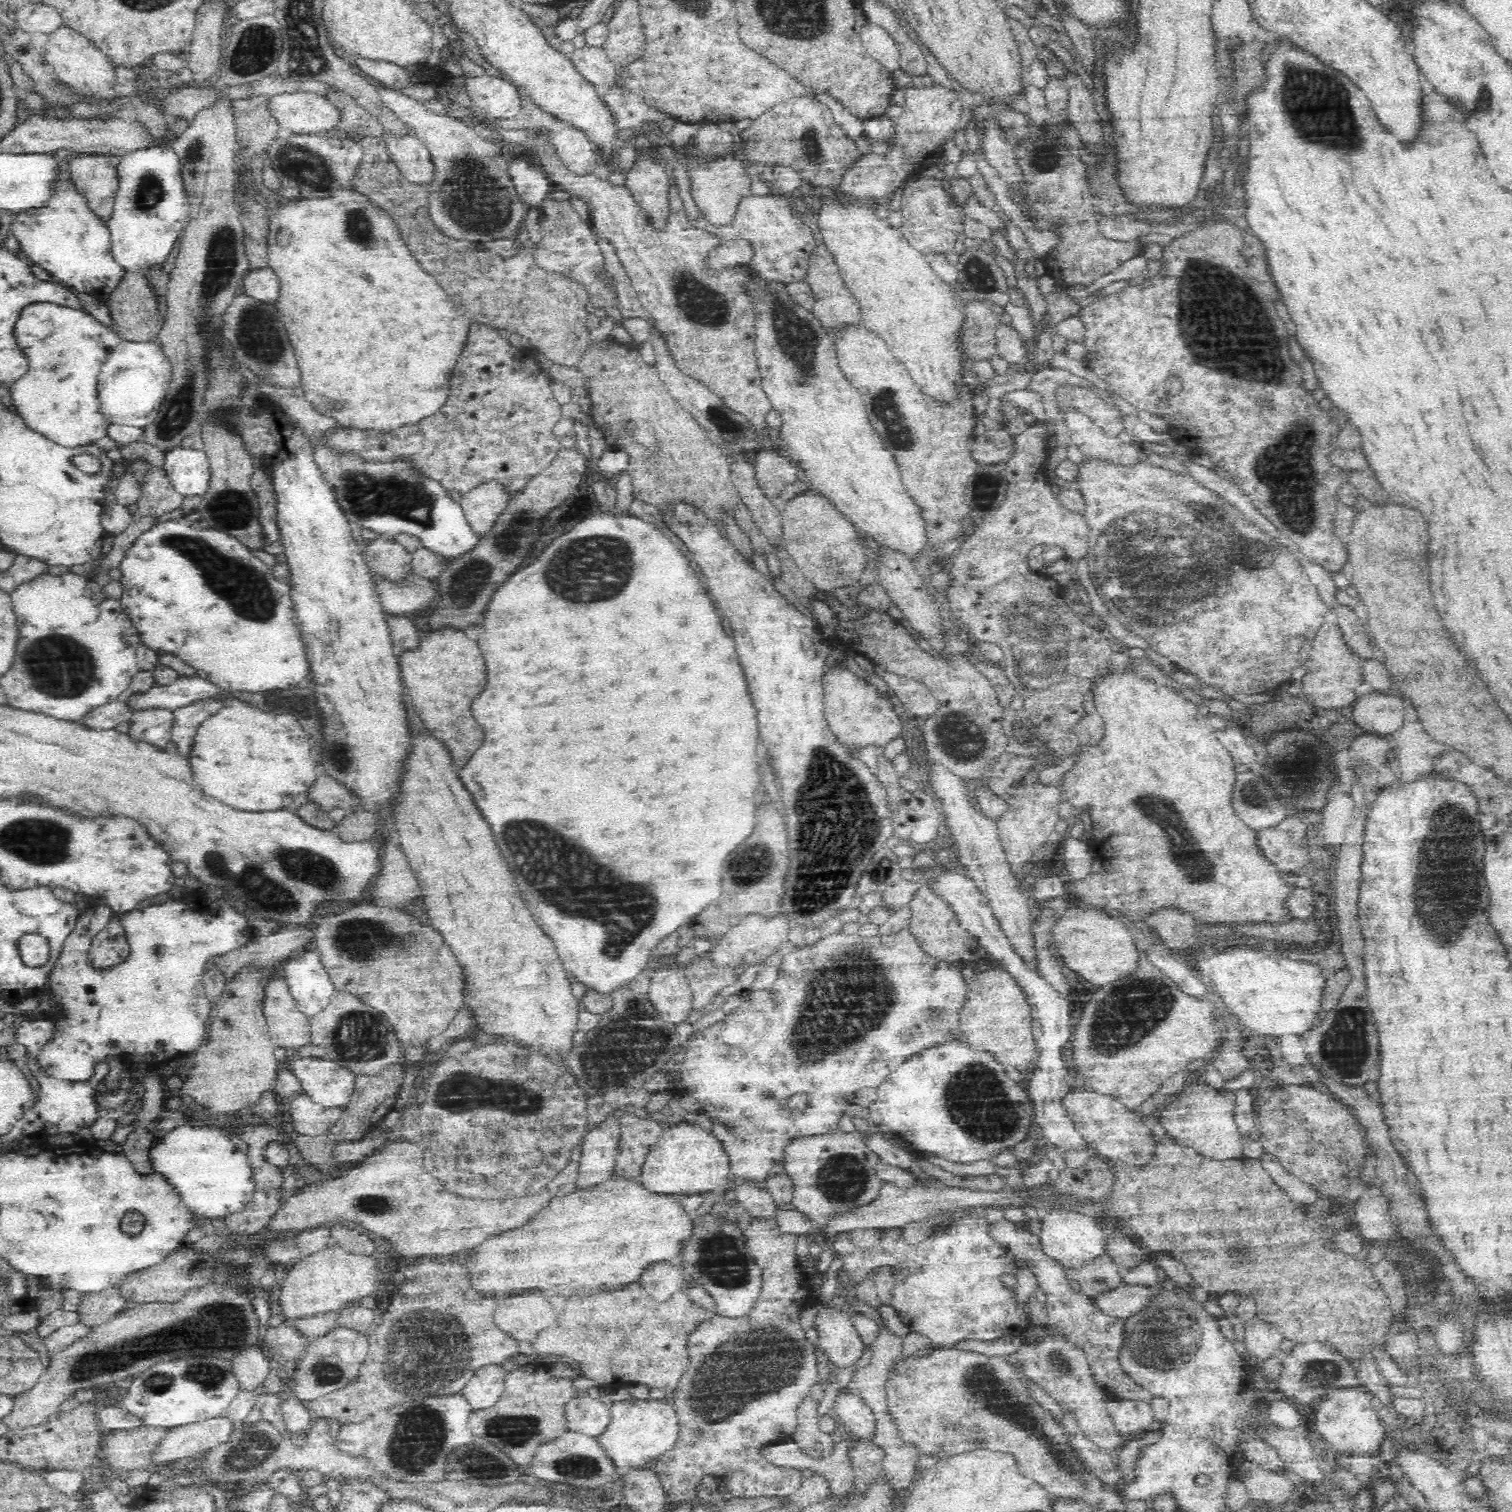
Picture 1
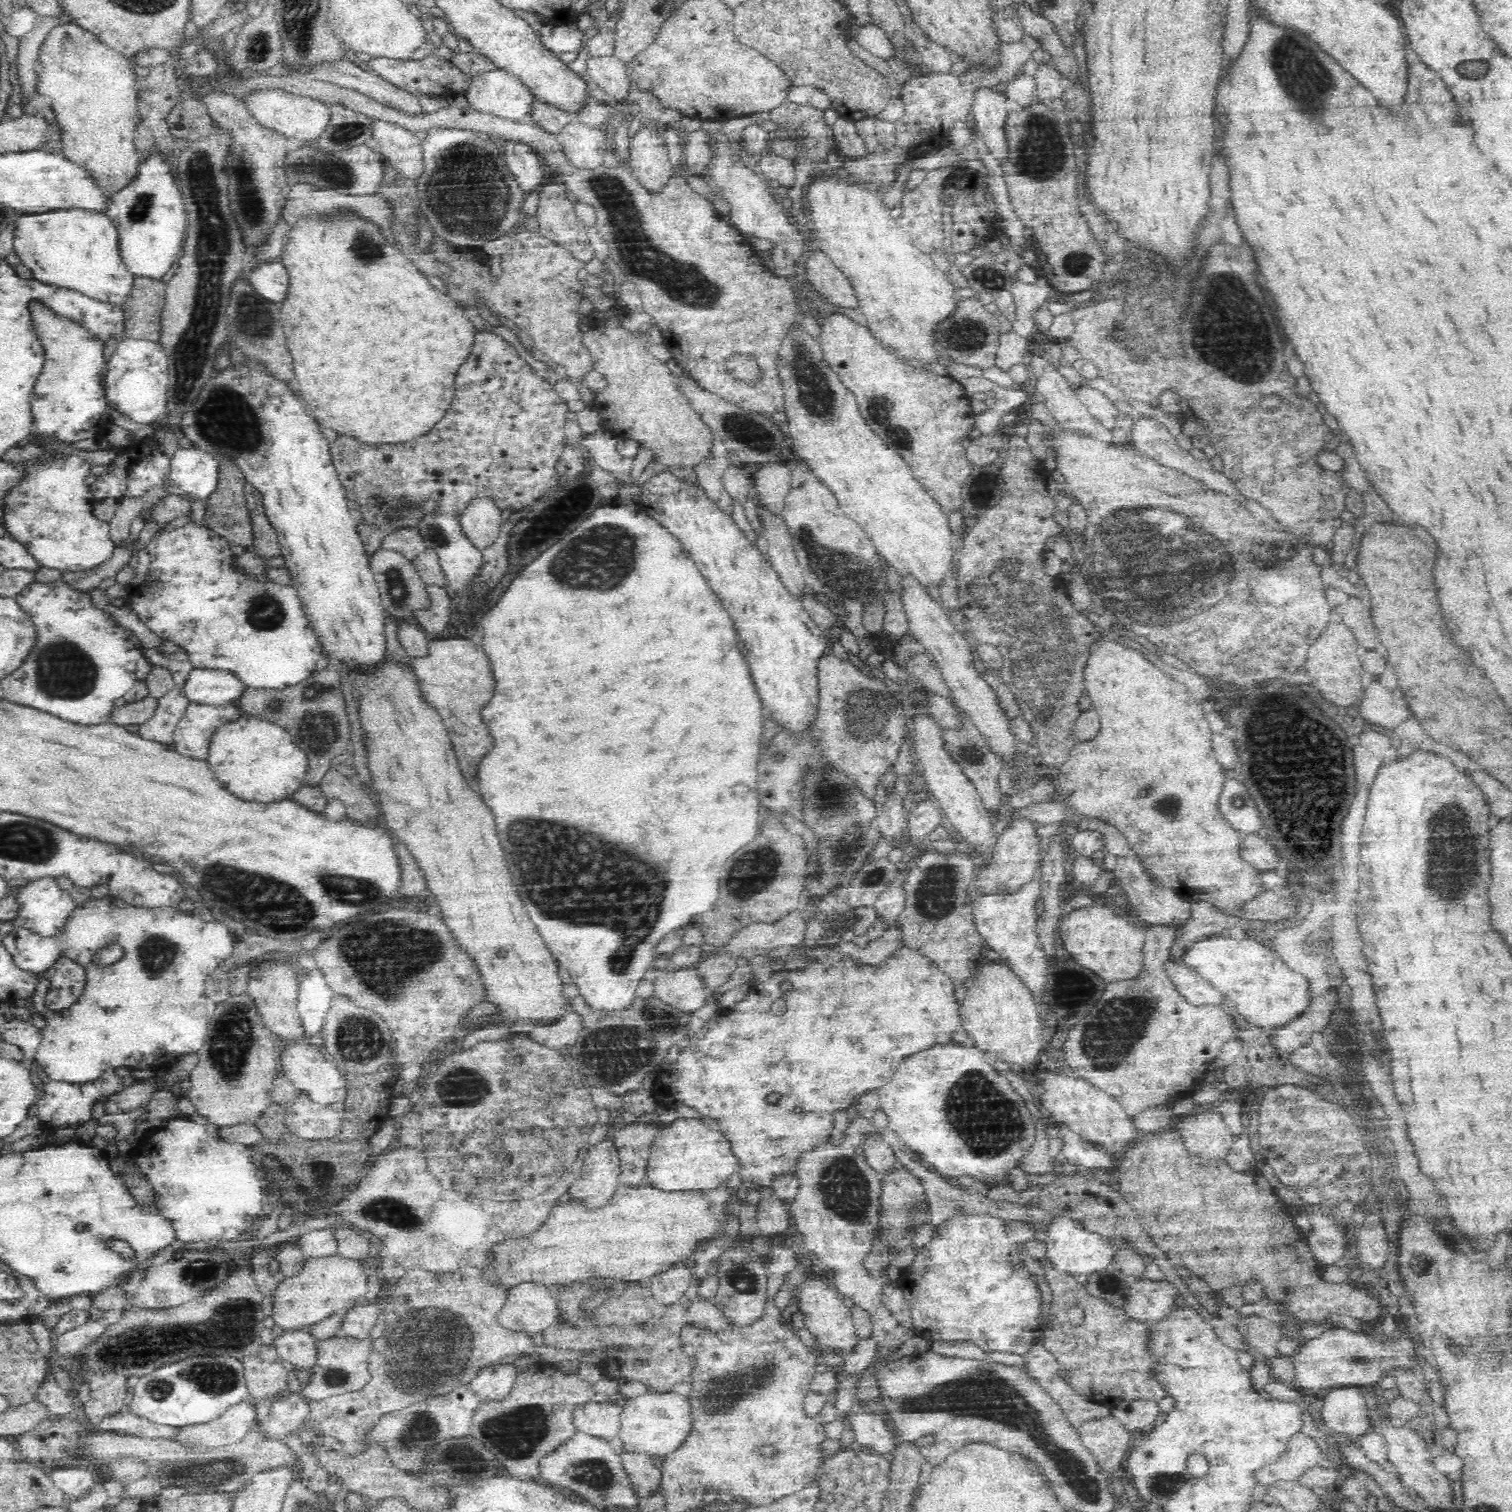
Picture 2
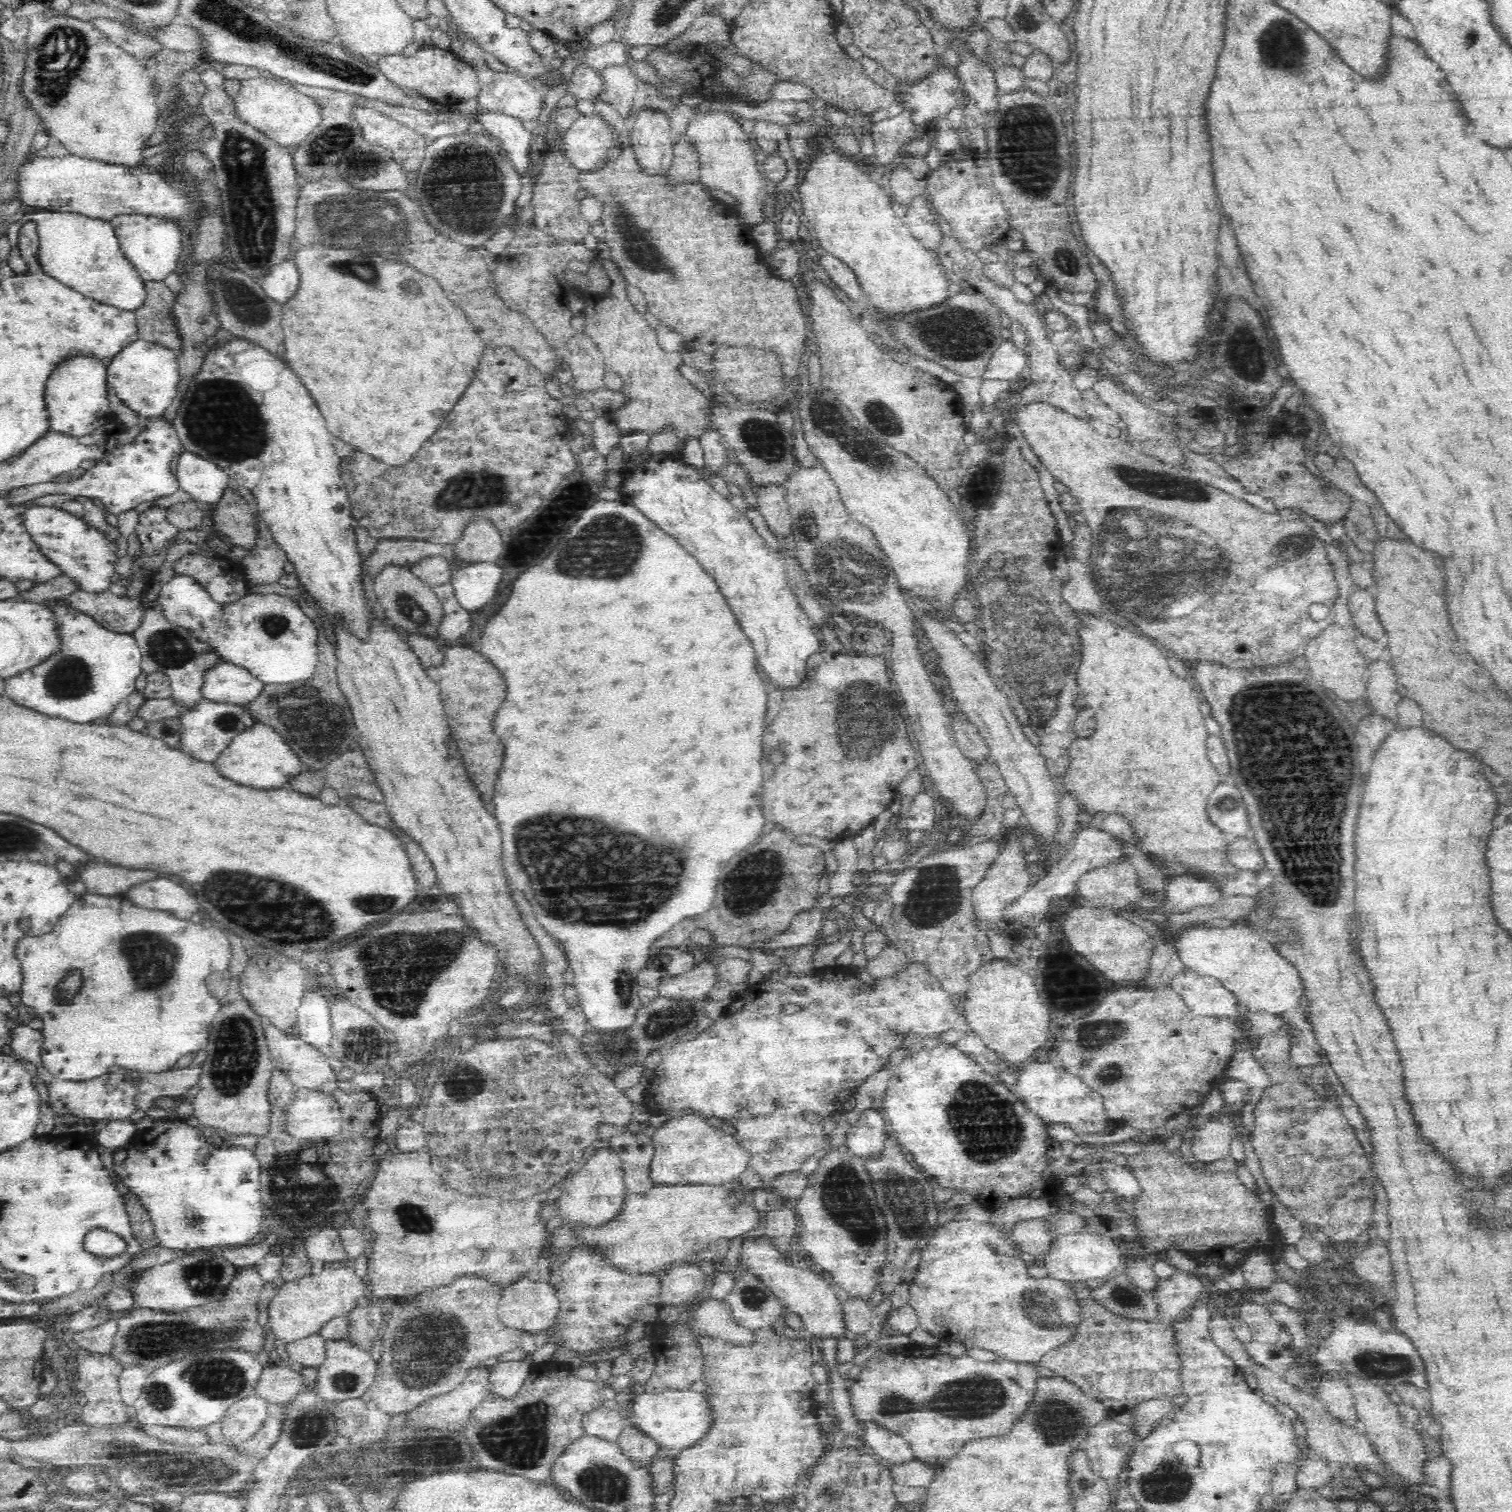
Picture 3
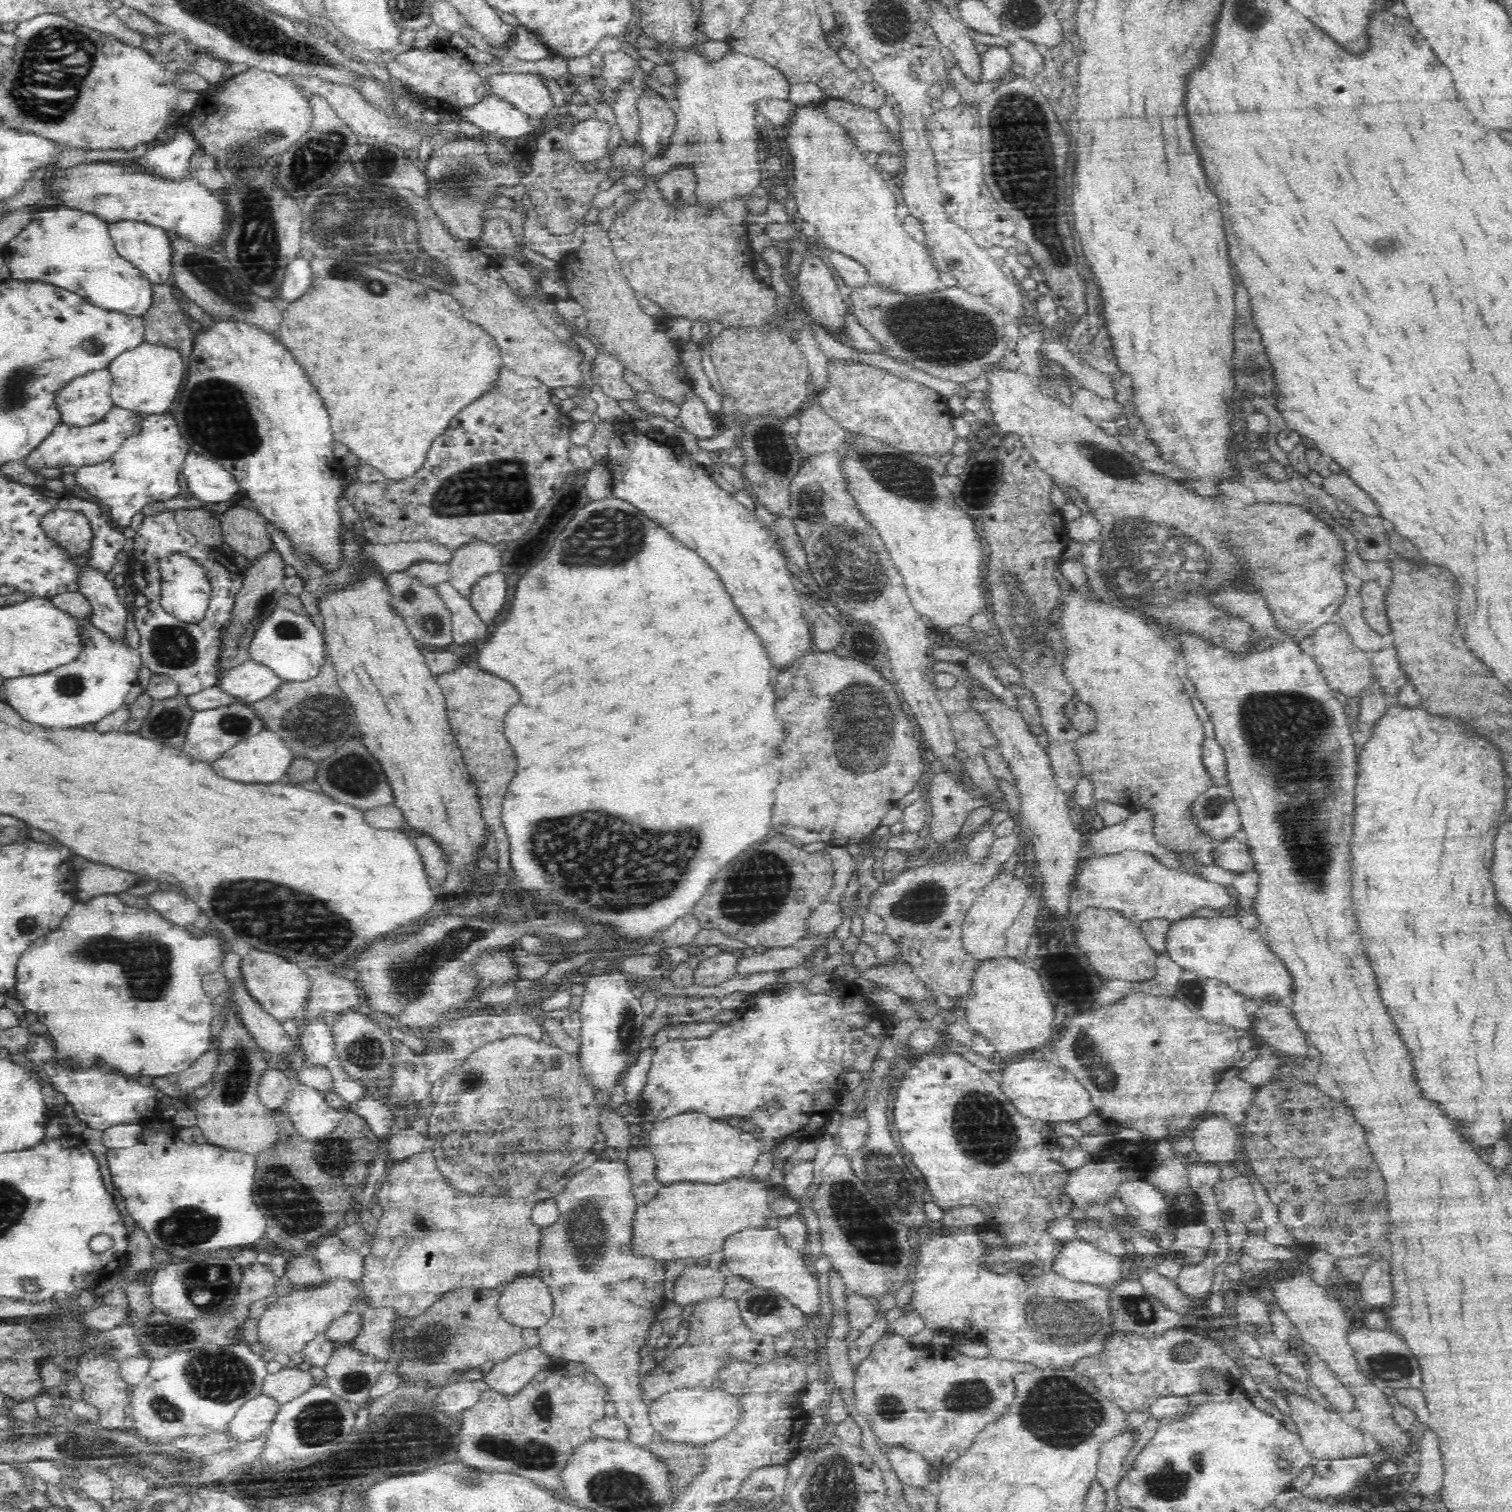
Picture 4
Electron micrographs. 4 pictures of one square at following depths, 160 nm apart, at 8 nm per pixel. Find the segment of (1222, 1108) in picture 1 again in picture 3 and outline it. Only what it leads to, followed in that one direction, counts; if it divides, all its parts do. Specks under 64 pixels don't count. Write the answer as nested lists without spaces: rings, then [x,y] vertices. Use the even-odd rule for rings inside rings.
[[[1205,1118],[1204,1124],[1193,1131],[1191,1152],[1196,1160],[1211,1164],[1230,1157],[1230,1143],[1234,1129],[1230,1121]]]

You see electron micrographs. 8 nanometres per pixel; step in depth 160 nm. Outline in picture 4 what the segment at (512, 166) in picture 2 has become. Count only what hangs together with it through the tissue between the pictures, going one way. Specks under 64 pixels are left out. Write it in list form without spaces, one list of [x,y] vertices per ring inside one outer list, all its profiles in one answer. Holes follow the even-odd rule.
[[[489,91],[482,101],[461,108],[457,114],[494,139],[522,139],[534,129],[534,122],[528,116],[515,110],[511,104],[495,98]]]

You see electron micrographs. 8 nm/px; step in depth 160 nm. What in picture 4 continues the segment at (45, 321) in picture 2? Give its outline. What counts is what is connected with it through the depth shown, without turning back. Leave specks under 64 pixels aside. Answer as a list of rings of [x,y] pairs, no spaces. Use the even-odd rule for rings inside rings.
[[[104,367],[80,374],[69,380],[64,388],[59,388],[54,400],[59,412],[60,423],[68,424],[70,427],[88,428],[103,420],[104,416],[115,407],[111,397],[112,381],[109,367]]]

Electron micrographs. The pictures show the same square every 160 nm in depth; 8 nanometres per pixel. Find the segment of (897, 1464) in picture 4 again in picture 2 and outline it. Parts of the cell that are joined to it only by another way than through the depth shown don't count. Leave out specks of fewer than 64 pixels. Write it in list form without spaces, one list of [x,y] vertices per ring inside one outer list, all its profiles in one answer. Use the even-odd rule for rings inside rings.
[[[860,1410],[848,1416],[850,1430],[856,1435],[856,1442],[874,1453],[894,1452],[894,1437],[888,1431],[883,1418],[876,1413]]]

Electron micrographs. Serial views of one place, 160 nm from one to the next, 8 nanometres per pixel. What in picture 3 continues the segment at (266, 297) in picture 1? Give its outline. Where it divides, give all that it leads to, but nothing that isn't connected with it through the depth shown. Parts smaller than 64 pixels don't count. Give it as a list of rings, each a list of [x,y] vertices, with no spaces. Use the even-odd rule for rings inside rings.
[[[290,257],[268,270],[261,282],[264,292],[283,305],[290,296],[294,296],[294,288],[298,288],[298,270]]]

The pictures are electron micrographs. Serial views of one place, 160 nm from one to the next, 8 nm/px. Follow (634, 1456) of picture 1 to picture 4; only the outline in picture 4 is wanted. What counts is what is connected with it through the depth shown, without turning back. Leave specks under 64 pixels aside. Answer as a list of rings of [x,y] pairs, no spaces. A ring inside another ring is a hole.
[[[702,1387],[692,1390],[674,1389],[662,1393],[656,1400],[647,1405],[647,1419],[655,1432],[662,1434],[664,1442],[683,1443],[690,1447],[702,1448],[718,1438],[722,1432],[730,1432],[730,1424],[736,1424],[738,1418],[737,1402],[726,1396],[722,1390],[704,1390]]]

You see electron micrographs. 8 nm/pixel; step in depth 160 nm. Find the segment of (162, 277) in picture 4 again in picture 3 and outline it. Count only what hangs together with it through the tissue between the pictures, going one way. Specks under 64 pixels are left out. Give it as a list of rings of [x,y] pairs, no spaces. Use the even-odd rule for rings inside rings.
[[[118,213],[111,223],[114,225],[114,232],[118,237],[122,252],[140,278],[144,281],[163,281],[170,273],[174,273],[184,250],[182,246],[184,236],[177,220],[172,217],[162,217],[162,215]]]

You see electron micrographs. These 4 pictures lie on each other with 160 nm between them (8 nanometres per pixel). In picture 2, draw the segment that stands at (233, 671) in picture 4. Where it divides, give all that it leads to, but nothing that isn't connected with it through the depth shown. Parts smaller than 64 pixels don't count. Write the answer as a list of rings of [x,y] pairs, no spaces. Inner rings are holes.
[[[192,669],[179,692],[187,702],[219,705],[234,703],[246,688],[231,672],[215,669]]]

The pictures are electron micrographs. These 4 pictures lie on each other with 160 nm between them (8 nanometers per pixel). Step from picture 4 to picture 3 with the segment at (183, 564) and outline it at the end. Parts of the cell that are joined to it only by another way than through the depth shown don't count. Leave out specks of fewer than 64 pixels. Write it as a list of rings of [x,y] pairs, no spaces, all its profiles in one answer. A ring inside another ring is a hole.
[[[178,572],[162,584],[154,601],[158,608],[162,609],[162,617],[167,622],[178,628],[185,628],[196,640],[207,644],[220,662],[245,668],[264,685],[308,680],[318,666],[318,630],[314,621],[304,614],[304,610],[292,596],[246,592],[245,595],[230,601],[230,604],[220,604],[193,576]]]

